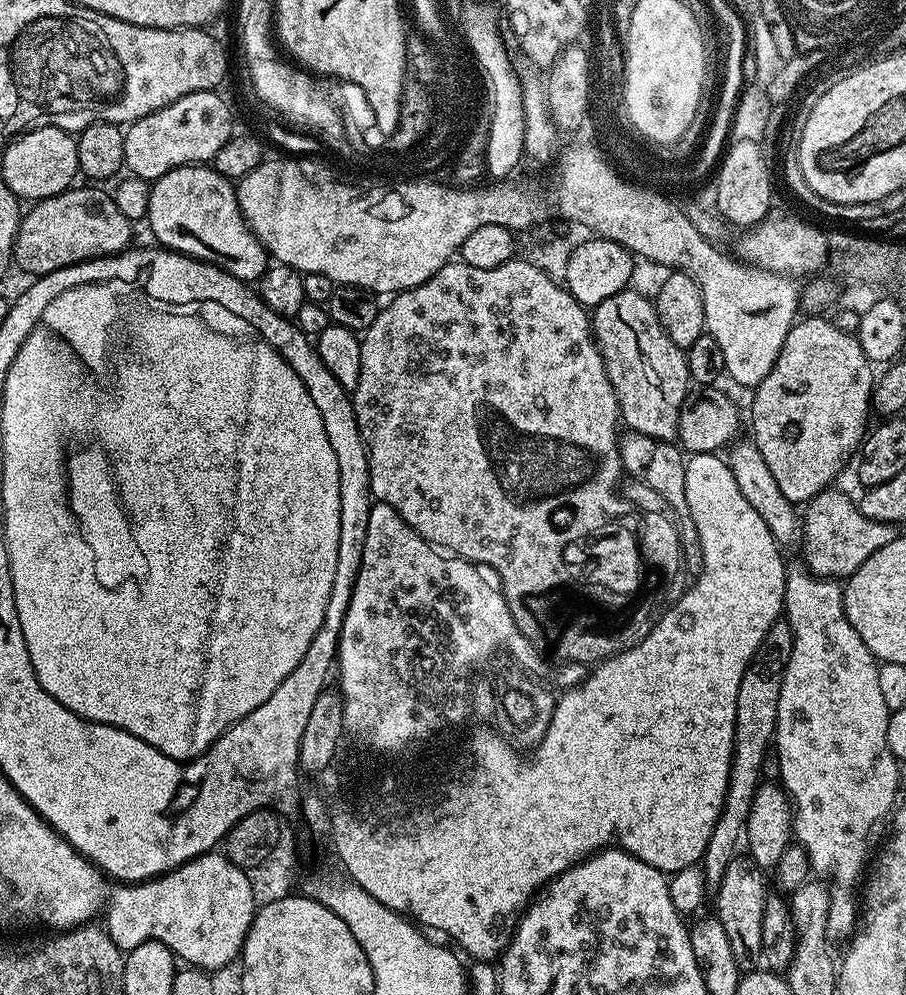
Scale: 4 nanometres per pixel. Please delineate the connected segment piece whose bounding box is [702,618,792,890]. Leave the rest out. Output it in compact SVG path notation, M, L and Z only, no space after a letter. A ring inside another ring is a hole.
M781 618L766 630L766 638L758 646L754 658L746 666L746 674L742 674L742 686L738 686L738 706L734 714L734 746L732 747L732 765L728 775L728 789L722 810L718 814L718 822L714 822L714 834L710 834L710 842L704 851L702 867L704 883L709 889L716 889L722 882L722 874L726 874L726 866L737 855L736 843L741 843L744 827L750 814L750 806L754 802L756 789L762 779L760 771L763 758L773 745L778 722L778 698L782 690L782 678L786 674L786 666L790 662L792 649L792 631L787 619Z

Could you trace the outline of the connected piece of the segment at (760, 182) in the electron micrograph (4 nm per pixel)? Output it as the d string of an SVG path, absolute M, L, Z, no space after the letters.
M732 140L719 161L717 176L714 176L720 214L729 225L737 224L740 230L759 224L771 213L768 211L772 208L772 176L768 173L768 160L763 151L765 149L754 141Z

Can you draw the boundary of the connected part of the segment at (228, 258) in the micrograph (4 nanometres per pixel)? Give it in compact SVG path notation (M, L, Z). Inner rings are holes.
M187 164L162 174L162 178L158 178L151 185L151 190L146 224L152 227L152 232L156 235L157 242L160 243L157 245L192 256L195 260L204 260L208 264L213 264L234 274L234 278L239 280L259 281L262 273L268 269L270 253L262 246L262 242L252 233L251 226L246 222L246 218L238 206L236 184L233 181L218 174L211 166Z

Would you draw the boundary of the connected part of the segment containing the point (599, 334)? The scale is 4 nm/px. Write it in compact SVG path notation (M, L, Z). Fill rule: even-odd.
M624 288L618 294L606 298L606 302L591 309L592 335L600 347L610 386L614 386L623 427L638 434L646 434L655 440L672 442L678 437L678 418L685 398L690 395L688 357L685 349L674 346L674 342L670 342L670 334L662 330L662 322L656 313L655 303L649 297L647 300L642 293L635 292L634 288Z

